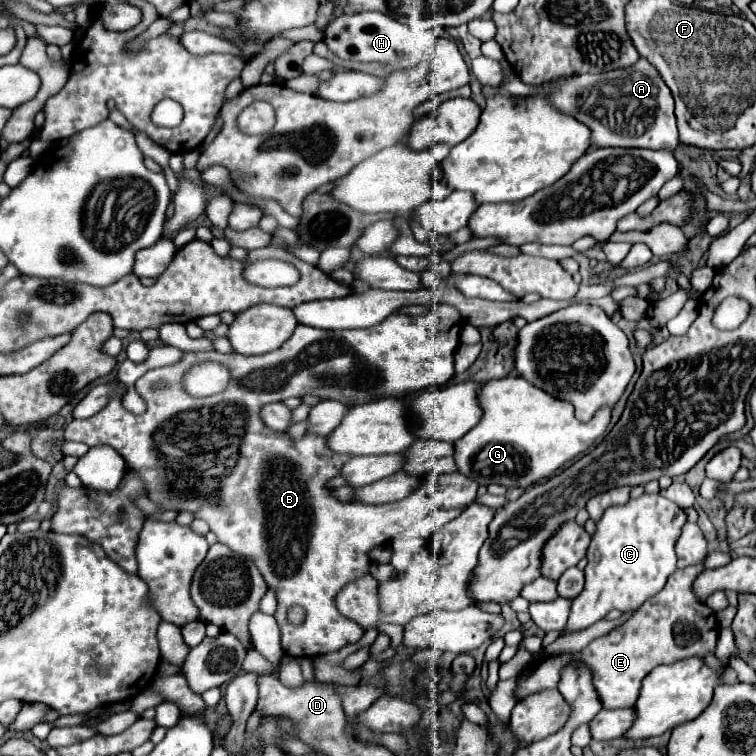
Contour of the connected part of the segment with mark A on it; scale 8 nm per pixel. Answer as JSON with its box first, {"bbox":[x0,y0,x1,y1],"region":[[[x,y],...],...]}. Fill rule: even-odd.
{"bbox":[538,58,680,150],"region":[[[640,58],[632,68],[620,68],[596,76],[594,74],[572,76],[556,82],[558,82],[558,92],[538,94],[538,96],[546,96],[554,106],[564,110],[566,114],[580,118],[580,122],[584,122],[592,130],[594,146],[624,146],[624,148],[650,148],[650,150],[678,148],[680,140],[676,130],[672,92],[664,84],[658,70],[648,60]],[[618,108],[622,108],[622,118],[614,118]]]}

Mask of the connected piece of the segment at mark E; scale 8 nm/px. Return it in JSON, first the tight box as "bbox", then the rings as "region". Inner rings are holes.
{"bbox":[518,564,720,710],"region":[[[702,564],[676,570],[668,578],[664,588],[652,598],[648,598],[626,624],[618,626],[606,636],[592,640],[578,656],[546,656],[544,660],[538,660],[536,668],[532,670],[532,676],[520,682],[518,690],[520,698],[544,688],[556,688],[564,662],[572,658],[580,658],[592,666],[594,686],[600,694],[602,706],[608,710],[634,706],[634,702],[640,696],[644,676],[660,664],[672,664],[686,656],[702,656],[710,666],[716,666],[712,650],[716,648],[720,626],[714,610],[708,608],[692,589],[694,580],[702,572],[704,572]]]}

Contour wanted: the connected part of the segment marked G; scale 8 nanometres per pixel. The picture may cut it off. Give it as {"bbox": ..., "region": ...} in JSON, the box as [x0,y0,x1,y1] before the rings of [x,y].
{"bbox":[456,376,612,488],"region":[[[506,376],[500,380],[488,380],[482,386],[480,402],[484,418],[474,430],[470,430],[462,440],[456,442],[456,462],[460,462],[460,472],[476,480],[478,484],[502,484],[506,488],[528,488],[542,478],[550,478],[566,462],[576,458],[594,446],[594,442],[606,432],[612,416],[610,406],[602,406],[588,422],[580,422],[574,416],[574,406],[566,400],[558,400],[548,392],[526,382],[522,376]]]}

